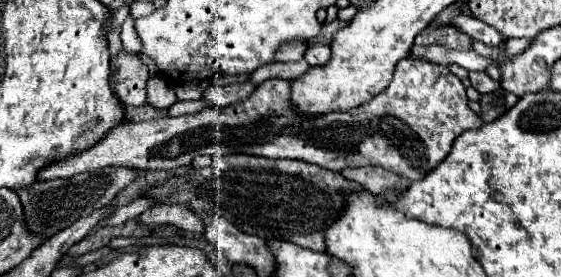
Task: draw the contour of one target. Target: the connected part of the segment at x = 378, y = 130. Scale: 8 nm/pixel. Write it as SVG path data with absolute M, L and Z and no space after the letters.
M406 57L408 61L400 61L394 71L394 79L388 85L388 89L380 95L376 95L372 101L350 109L348 113L326 113L324 117L306 119L300 117L288 99L290 83L284 79L268 79L262 85L256 87L256 91L242 103L230 105L224 109L208 107L196 115L180 115L180 117L162 117L154 121L134 123L124 121L122 125L116 125L98 145L94 145L88 151L70 155L68 159L62 159L46 169L40 171L38 179L58 179L58 177L72 177L76 173L92 171L92 169L104 169L104 167L130 167L130 169L176 169L180 165L192 163L198 155L234 155L234 153L246 153L246 155L260 155L270 159L300 159L314 165L320 165L330 171L342 171L346 167L382 167L386 171L392 171L400 177L406 177L410 181L420 181L430 173L438 163L446 159L446 155L452 149L454 139L468 131L478 129L482 125L482 119L468 107L466 87L462 81L446 67L446 65L432 65L428 61L420 61L414 57Z

